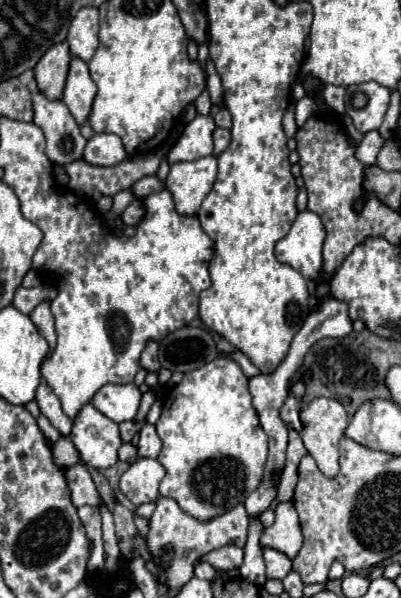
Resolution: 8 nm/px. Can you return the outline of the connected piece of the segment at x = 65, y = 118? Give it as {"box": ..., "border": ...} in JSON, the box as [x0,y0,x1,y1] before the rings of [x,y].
{"box":[28,81,86,165],"border":[[[30,81],[28,89],[34,101],[34,123],[44,131],[46,155],[56,165],[68,165],[82,159],[86,139],[80,135],[78,123],[64,105],[64,101],[48,101],[38,93],[36,83]]]}

